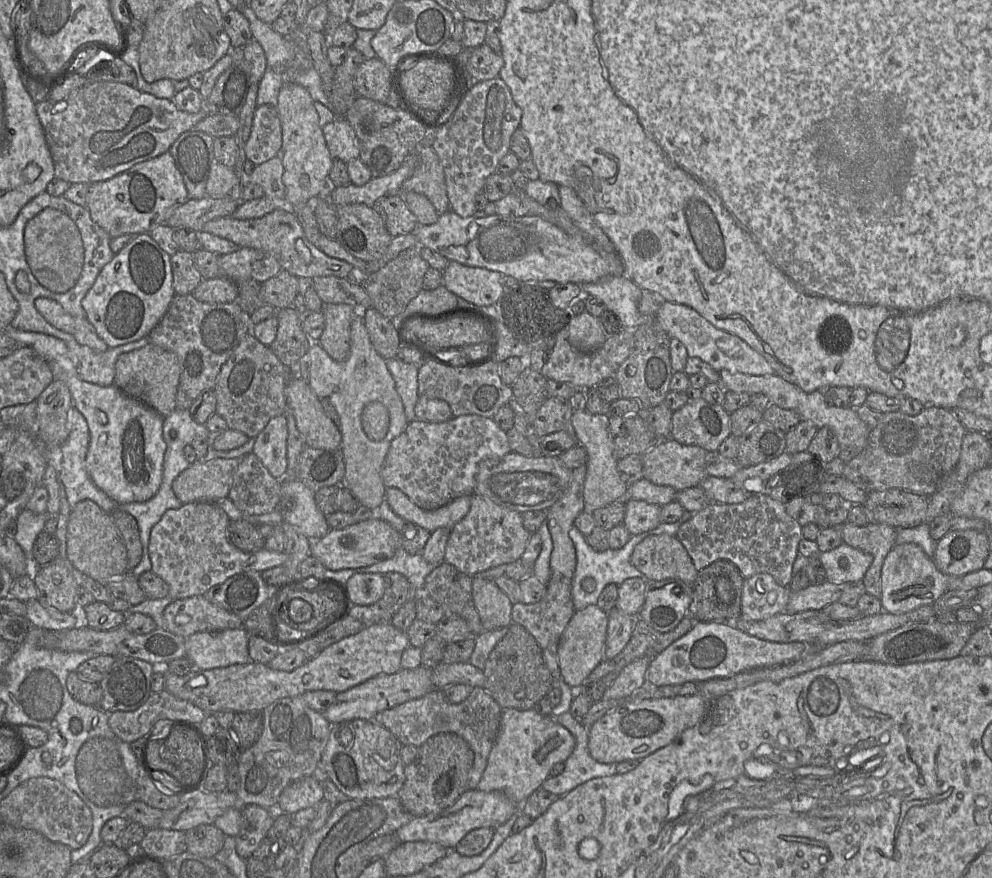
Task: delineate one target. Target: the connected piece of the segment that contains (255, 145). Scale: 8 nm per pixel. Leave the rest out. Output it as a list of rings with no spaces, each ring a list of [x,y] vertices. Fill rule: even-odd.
[[[270,104],[257,106],[244,146],[246,159],[257,166],[277,156],[281,148],[282,128],[277,108]]]

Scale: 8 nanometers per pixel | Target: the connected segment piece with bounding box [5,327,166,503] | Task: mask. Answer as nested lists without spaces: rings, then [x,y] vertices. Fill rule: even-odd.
[[[11,327],[5,331],[19,346],[31,347],[45,359],[54,379],[61,380],[68,386],[73,406],[88,424],[90,440],[85,465],[94,484],[117,503],[144,502],[152,498],[157,493],[163,476],[165,417],[124,394],[114,385],[102,387],[81,380],[68,357],[68,348],[63,340]]]

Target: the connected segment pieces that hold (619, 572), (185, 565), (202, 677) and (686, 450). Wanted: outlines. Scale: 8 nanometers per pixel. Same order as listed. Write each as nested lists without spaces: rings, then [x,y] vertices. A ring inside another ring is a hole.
[[[685,511],[682,517],[677,522],[671,524],[660,523],[653,530],[639,535],[631,536],[629,541],[623,548],[617,550],[609,548],[603,552],[597,552],[593,550],[591,546],[587,543],[586,537],[584,537],[582,533],[576,527],[573,526],[569,531],[569,537],[575,546],[577,558],[577,565],[572,580],[572,601],[575,611],[577,612],[583,610],[590,605],[596,605],[602,591],[609,584],[615,584],[617,586],[620,586],[625,580],[631,578],[640,578],[646,584],[650,582],[655,582],[650,581],[643,573],[637,570],[631,564],[630,559],[633,554],[634,548],[648,537],[657,536],[661,534],[676,536],[680,526],[690,520],[694,514],[695,513]],[[585,578],[593,578],[596,581],[596,589],[591,593],[585,592],[582,588],[582,581]]]
[[[192,502],[180,508],[169,509],[153,526],[150,533],[148,553],[151,571],[161,577],[169,586],[167,596],[173,600],[203,595],[213,586],[219,585],[231,576],[243,571],[263,572],[284,565],[285,552],[258,551],[244,552],[227,540],[229,517],[217,504]]]
[[[391,623],[376,624],[330,645],[322,650],[317,657],[306,661],[303,665],[290,672],[274,670],[267,664],[253,661],[209,670],[193,669],[191,665],[191,670],[185,675],[176,675],[165,671],[164,689],[176,698],[194,704],[206,714],[213,714],[222,710],[235,713],[253,710],[262,711],[265,707],[281,698],[301,696],[307,691],[316,690],[329,690],[340,693],[370,678],[394,674],[401,669],[402,654],[409,646],[407,632],[396,629]]]
[[[672,438],[659,441],[642,455],[643,478],[676,491],[699,486],[707,477],[707,452],[699,446],[683,445]]]

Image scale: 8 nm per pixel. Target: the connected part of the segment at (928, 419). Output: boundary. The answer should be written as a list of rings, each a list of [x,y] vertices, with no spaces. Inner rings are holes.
[[[925,406],[916,416],[901,411],[882,414],[877,426],[870,431],[866,447],[846,464],[843,476],[868,493],[903,489],[930,497],[938,489],[942,478],[957,465],[967,429],[950,410],[936,406]]]

